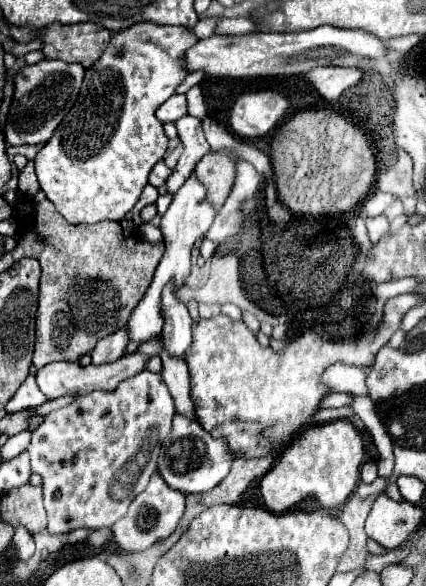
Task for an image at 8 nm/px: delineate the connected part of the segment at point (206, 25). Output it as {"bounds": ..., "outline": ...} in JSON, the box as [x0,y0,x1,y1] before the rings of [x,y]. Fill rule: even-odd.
{"bounds":[192,17,224,39],"outline":[[[204,17],[204,19],[198,21],[198,25],[192,27],[192,31],[194,31],[194,35],[196,35],[198,39],[208,39],[208,37],[214,35],[214,31],[216,31],[216,27],[218,27],[218,23],[220,23],[222,19],[224,19],[224,17]]]}

